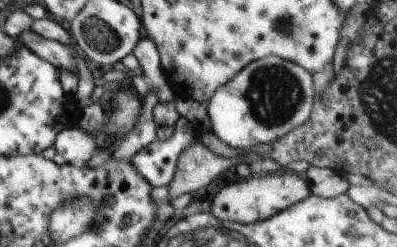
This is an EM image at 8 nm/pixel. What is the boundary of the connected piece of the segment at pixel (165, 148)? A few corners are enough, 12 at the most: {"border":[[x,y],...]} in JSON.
{"border":[[179,117],[169,140],[157,139],[130,163],[153,188],[171,184],[195,129]]}

